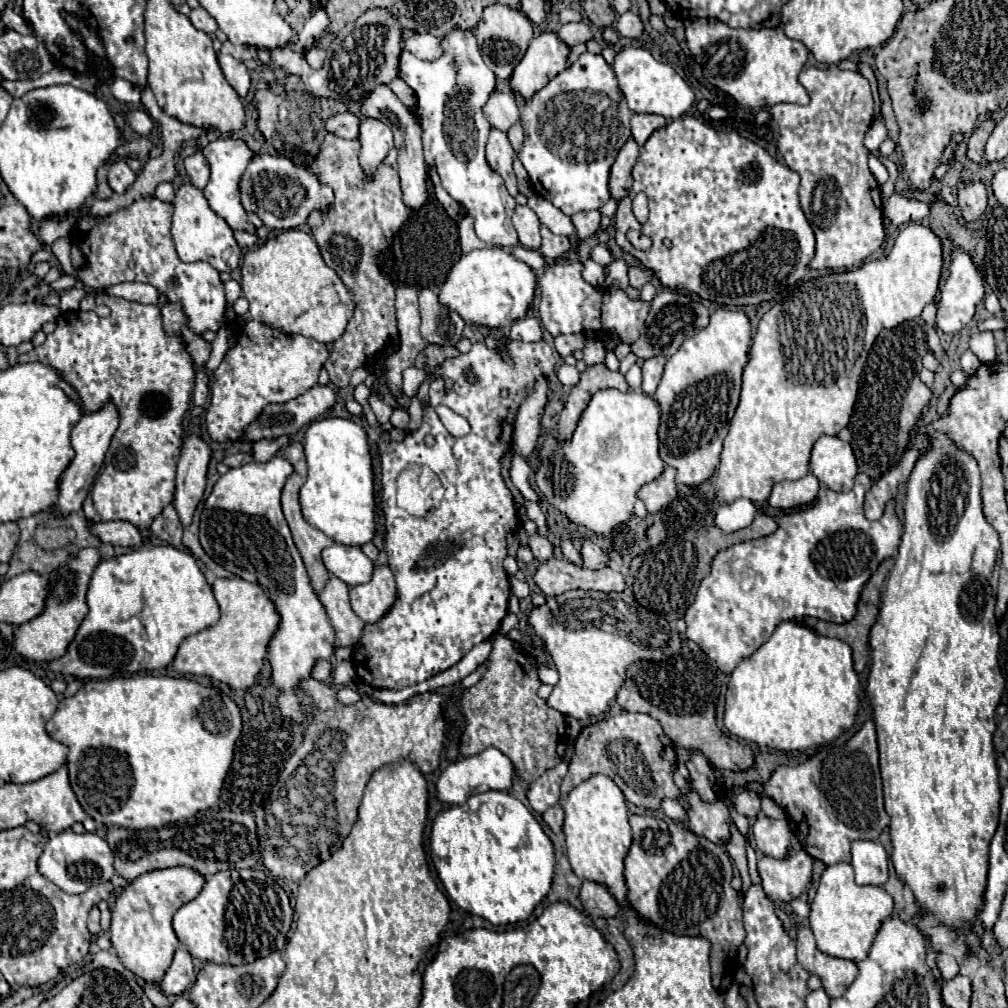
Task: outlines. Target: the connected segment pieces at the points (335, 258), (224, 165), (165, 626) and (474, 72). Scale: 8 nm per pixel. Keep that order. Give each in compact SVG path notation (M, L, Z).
M328 133L318 155L308 165L316 179L334 191L334 201L326 211L312 211L308 225L320 247L320 253L328 267L332 267L340 279L352 289L356 311L354 319L340 339L334 341L328 361L324 363L334 387L346 387L354 369L362 367L370 357L384 351L390 339L398 337L394 293L396 287L386 273L382 273L378 261L392 245L394 235L408 219L408 209L402 203L402 191L396 169L382 163L374 177L368 177L358 161L360 141L348 141L334 133Z
M218 137L218 139L210 141L202 149L202 153L208 159L210 169L212 169L210 183L204 189L204 195L206 195L206 199L210 203L210 207L216 213L220 213L220 217L224 217L232 229L256 233L256 227L248 221L248 213L244 211L244 207L240 203L240 179L242 179L246 167L250 165L250 161L256 157L256 153L246 145L246 141L236 139L236 137Z
M172 545L142 547L120 555L118 559L100 561L88 585L88 607L90 613L82 621L66 655L50 663L50 669L62 677L106 679L164 669L174 661L176 651L186 637L216 625L220 619L212 587L208 585L198 561L190 553L178 551Z
M456 29L444 37L442 45L444 55L436 61L422 61L410 51L402 51L398 65L398 77L414 89L418 99L416 115L422 125L426 161L436 167L446 193L474 219L478 239L492 247L514 247L518 237L510 215L514 213L516 201L506 191L504 179L490 169L484 157L490 125L482 115L482 105L494 89L496 77L486 67L472 33Z

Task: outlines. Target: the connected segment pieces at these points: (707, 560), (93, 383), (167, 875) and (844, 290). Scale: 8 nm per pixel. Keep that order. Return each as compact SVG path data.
M760 513L750 527L736 531L736 533L724 535L718 527L710 527L710 529L706 529L706 533L696 533L696 535L686 533L682 537L670 537L664 543L660 543L658 547L652 547L650 551L632 559L632 565L630 565L630 575L634 577L632 593L642 607L652 609L652 613L664 617L666 621L676 621L676 619L684 617L688 605L694 601L696 591L698 591L702 579L710 573L712 559L718 551L728 549L736 543L766 537L766 535L774 533L776 529L778 529L778 523L772 517Z
M98 295L98 305L110 309L108 317L98 317L94 311L68 311L58 317L58 327L46 337L40 347L34 347L32 353L18 355L18 363L40 361L62 371L64 379L80 393L82 411L96 411L108 399L120 411L120 427L110 443L106 461L96 475L92 487L92 501L102 521L130 521L138 529L148 529L162 513L166 505L174 501L174 475L180 455L182 441L182 421L188 411L192 389L194 389L194 363L186 351L186 343L178 335L168 335L162 327L162 315L156 305L132 303L126 299Z
M172 867L144 873L134 883L124 887L112 909L110 939L126 969L148 983L160 983L172 963L174 951L180 947L172 927L172 915L200 893L204 881L206 879L200 877L200 873L192 873L192 869Z
M922 223L904 227L888 257L864 263L856 271L832 273L798 285L788 301L776 303L758 323L750 361L742 377L742 395L724 439L716 473L716 497L724 505L744 497L764 503L772 485L786 479L800 479L810 473L810 451L820 435L836 435L850 421L864 357L882 329L892 329L904 321L920 317L922 309L938 295L942 277L942 241Z

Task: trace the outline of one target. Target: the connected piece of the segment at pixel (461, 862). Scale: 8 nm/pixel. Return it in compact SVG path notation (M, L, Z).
M506 791L476 793L464 805L442 811L432 823L430 857L448 897L494 925L530 917L552 887L556 861L542 825L520 799Z

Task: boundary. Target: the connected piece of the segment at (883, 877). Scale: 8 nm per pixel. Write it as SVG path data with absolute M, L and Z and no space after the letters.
M854 841L852 867L858 885L882 887L888 881L888 853L878 841Z

